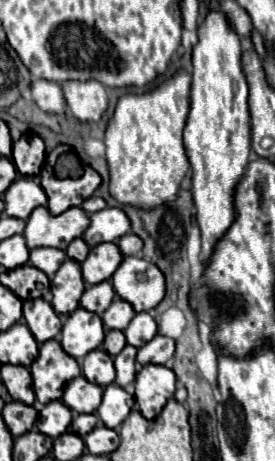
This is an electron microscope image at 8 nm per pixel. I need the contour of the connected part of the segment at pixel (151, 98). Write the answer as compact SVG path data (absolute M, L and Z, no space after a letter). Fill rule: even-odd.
M178 70L172 78L164 80L150 92L144 94L124 94L118 98L112 118L108 120L104 144L106 144L106 160L110 166L110 194L122 204L142 206L152 210L164 202L176 198L180 190L180 182L186 176L190 164L186 156L186 148L182 142L182 130L190 110L190 72Z

